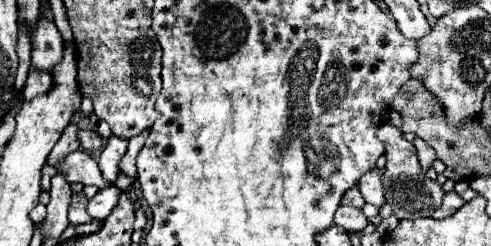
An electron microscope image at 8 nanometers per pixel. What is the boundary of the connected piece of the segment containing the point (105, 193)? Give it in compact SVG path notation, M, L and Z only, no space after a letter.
M107 187L107 189L99 189L97 195L93 199L89 199L89 205L87 205L87 213L97 219L97 221L103 221L105 217L109 217L111 209L117 205L119 201L119 189L113 189L113 187Z

